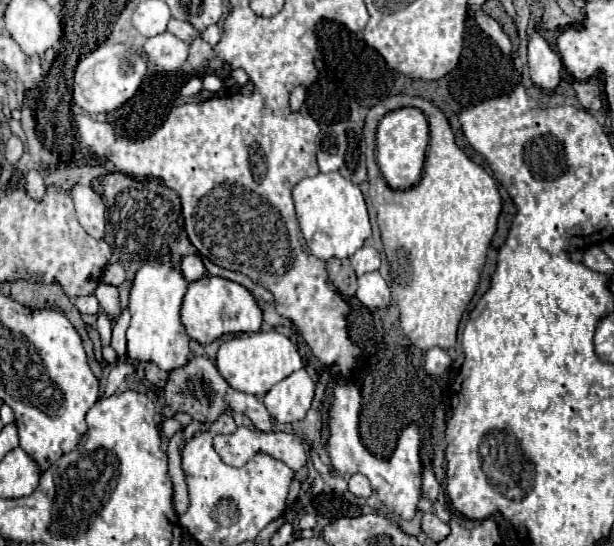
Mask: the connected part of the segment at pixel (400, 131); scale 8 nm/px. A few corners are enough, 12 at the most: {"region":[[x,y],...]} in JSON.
{"region":[[386,113],[378,125],[376,163],[386,183],[410,189],[422,177],[414,163],[414,117]]}

